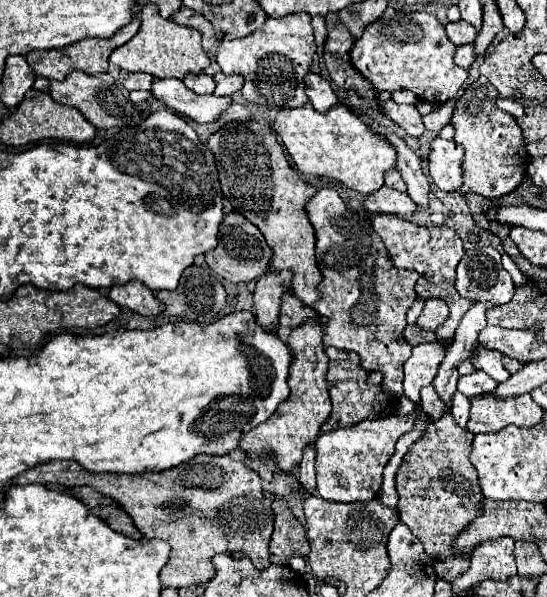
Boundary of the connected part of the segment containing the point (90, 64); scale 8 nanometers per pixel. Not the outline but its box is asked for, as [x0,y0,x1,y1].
[26,17,140,81]

